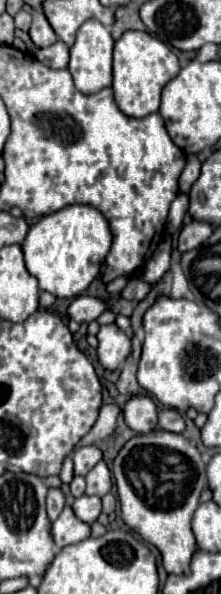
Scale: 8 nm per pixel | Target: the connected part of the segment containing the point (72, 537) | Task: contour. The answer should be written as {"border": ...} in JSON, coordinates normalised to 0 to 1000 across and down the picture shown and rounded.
{"border":[[[294,854],[267,867],[267,874],[240,880],[231,897],[240,897],[249,918],[276,924],[285,918],[357,914],[357,911],[412,904],[412,884],[367,880],[367,874],[348,874],[339,864],[321,860],[321,854]]]}

